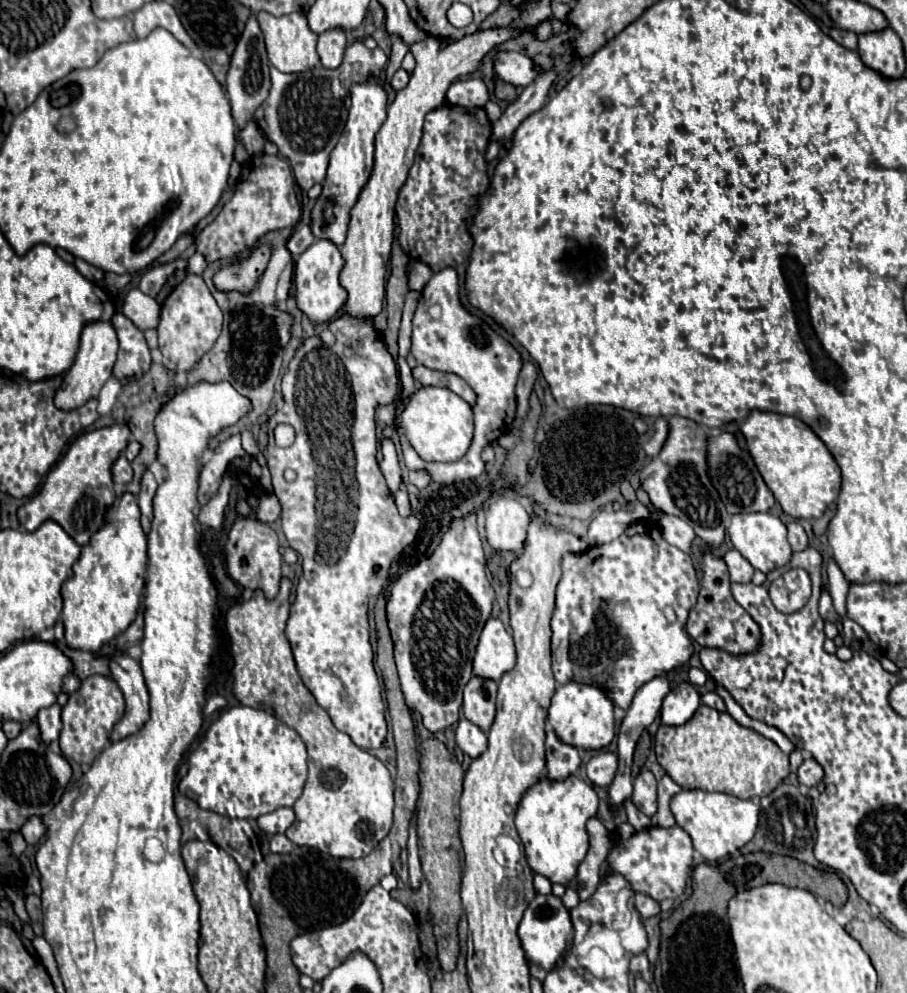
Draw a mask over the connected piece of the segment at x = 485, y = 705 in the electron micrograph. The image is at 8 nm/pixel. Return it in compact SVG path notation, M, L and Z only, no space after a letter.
M472 677L464 689L464 717L488 733L496 713L498 685L488 679Z

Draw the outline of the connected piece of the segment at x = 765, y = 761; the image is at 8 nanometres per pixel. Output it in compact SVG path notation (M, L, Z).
M700 705L698 711L692 715L692 719L680 727L666 727L662 725L654 739L654 751L658 757L658 763L664 767L664 771L682 787L682 789L702 789L702 791L720 791L730 793L740 799L752 799L752 797L766 797L776 789L776 785L788 777L788 755L780 751L780 747L762 737L760 733L742 727L736 723L728 713L720 713L708 705Z

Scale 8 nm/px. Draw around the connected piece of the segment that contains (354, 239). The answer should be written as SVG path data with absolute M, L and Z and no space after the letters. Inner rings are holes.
M486 29L476 31L472 35L462 37L460 41L440 49L440 41L436 37L426 37L420 43L414 43L410 51L416 57L416 69L410 77L410 83L396 93L396 99L388 107L388 119L380 127L376 135L376 155L374 155L374 171L360 193L358 203L352 209L352 219L348 227L348 237L340 249L344 257L344 267L340 271L340 285L346 289L348 299L344 303L344 313L352 317L376 317L382 311L384 301L384 285L386 285L386 265L390 261L390 245L394 233L394 205L398 197L398 189L404 185L408 169L414 163L414 153L418 149L422 137L422 123L428 111L444 105L446 91L460 75L472 73L482 57L498 43L514 37L514 29Z

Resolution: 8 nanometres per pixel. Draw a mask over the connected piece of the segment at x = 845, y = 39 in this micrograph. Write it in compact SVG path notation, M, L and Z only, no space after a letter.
M834 27L834 29L830 29L830 37L832 37L836 43L840 43L840 45L844 45L844 47L848 47L848 49L856 49L856 47L858 47L858 45L856 45L858 35L852 33L852 31L842 31L842 29Z

